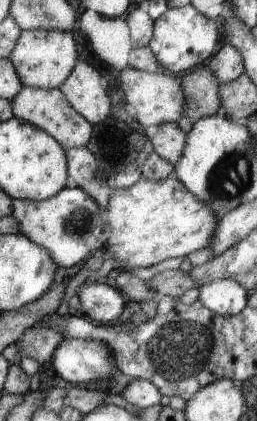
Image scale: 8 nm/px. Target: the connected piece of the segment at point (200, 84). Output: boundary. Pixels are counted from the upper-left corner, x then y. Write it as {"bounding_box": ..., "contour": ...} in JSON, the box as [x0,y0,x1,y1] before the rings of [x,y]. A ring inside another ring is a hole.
{"bounding_box":[178,65,220,123],"contour":[[[207,65],[196,68],[184,75],[178,82],[183,88],[185,107],[183,115],[192,123],[214,115],[220,108],[220,80],[209,70]]]}

